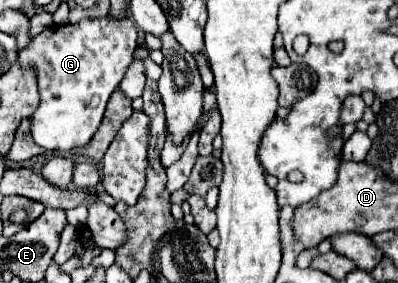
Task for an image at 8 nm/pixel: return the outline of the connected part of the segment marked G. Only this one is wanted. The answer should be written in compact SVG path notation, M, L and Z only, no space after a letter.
M94 18L84 20L80 24L66 24L66 26L54 26L38 34L30 40L26 48L20 50L18 62L22 68L34 68L36 80L38 80L38 92L40 92L40 106L36 108L34 116L30 118L30 134L38 146L42 146L48 152L68 152L72 148L86 146L94 132L100 126L100 120L104 116L106 102L110 94L116 90L120 80L124 78L128 66L132 64L132 52L138 46L138 30L130 18L124 20L112 20L106 18Z

